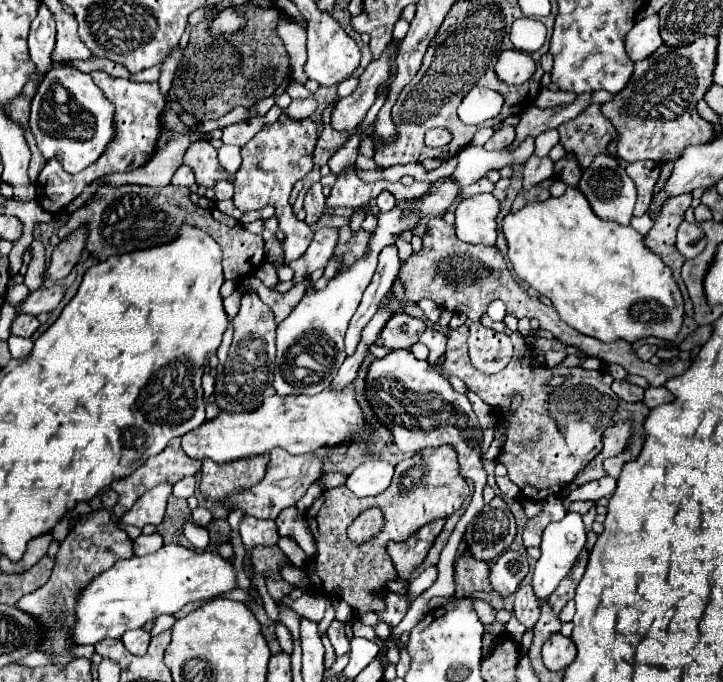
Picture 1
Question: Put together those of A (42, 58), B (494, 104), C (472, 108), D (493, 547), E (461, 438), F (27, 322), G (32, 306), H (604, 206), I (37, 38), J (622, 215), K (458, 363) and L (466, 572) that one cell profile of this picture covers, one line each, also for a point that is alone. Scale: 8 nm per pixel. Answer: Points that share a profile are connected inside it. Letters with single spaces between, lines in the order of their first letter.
A I
B C
D
E
F
G
H J
K
L

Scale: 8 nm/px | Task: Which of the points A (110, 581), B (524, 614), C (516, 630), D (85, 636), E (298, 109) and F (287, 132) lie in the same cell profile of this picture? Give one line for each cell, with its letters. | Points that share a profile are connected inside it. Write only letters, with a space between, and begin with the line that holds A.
A D
B
C
E
F

